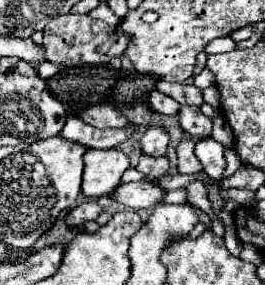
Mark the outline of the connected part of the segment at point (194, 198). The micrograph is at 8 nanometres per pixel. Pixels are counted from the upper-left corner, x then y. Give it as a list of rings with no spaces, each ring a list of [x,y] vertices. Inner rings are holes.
[[[192,182],[192,184],[188,184],[188,186],[186,186],[186,192],[188,192],[188,202],[190,202],[190,204],[200,206],[200,208],[210,216],[210,220],[221,222],[220,218],[216,216],[214,210],[212,210],[212,204],[210,204],[210,198],[208,198],[208,190],[206,190],[206,186],[204,186],[202,182]]]

